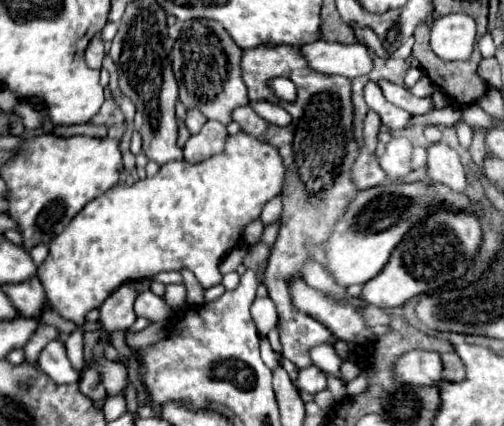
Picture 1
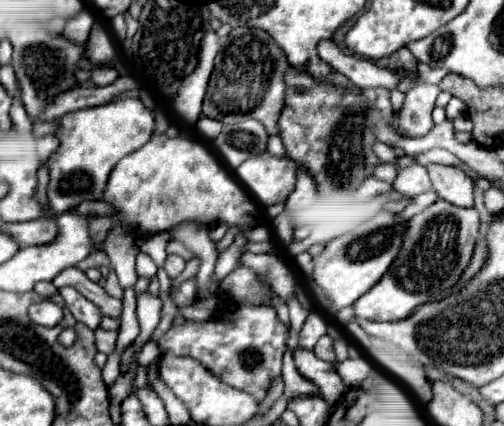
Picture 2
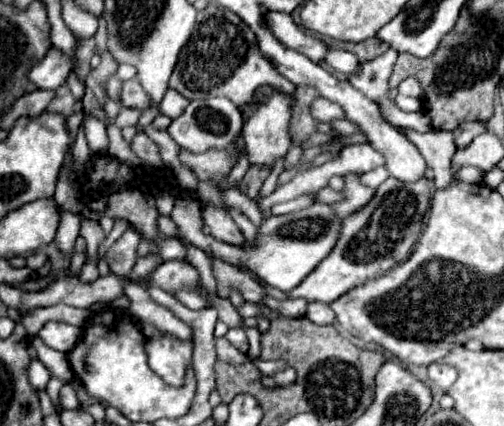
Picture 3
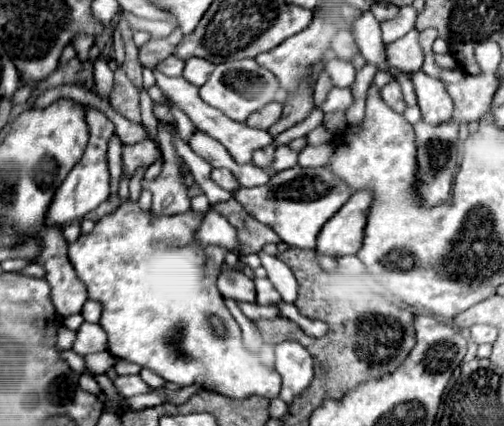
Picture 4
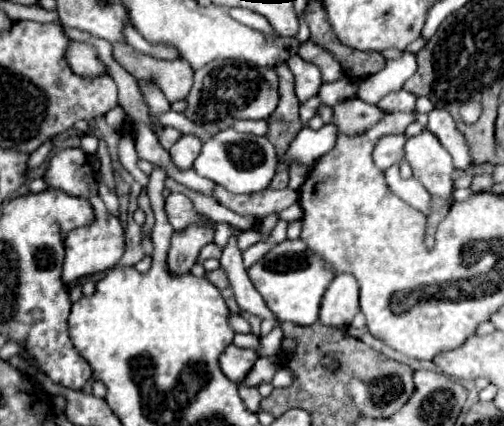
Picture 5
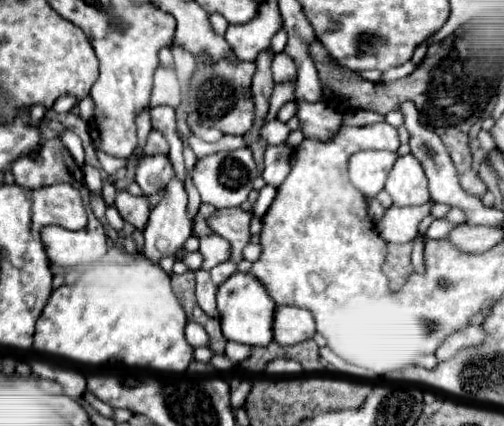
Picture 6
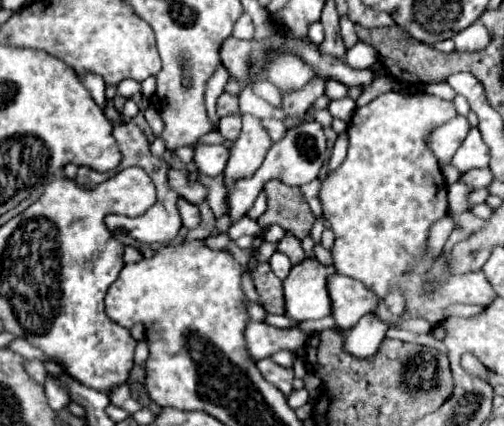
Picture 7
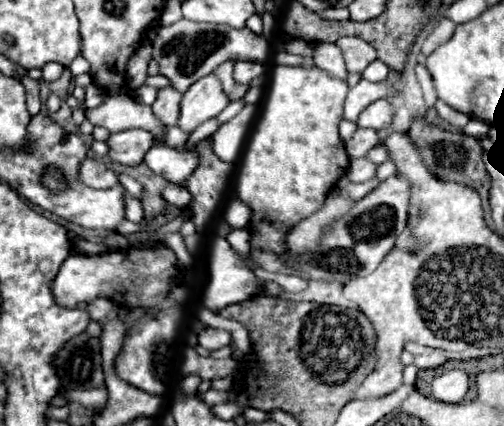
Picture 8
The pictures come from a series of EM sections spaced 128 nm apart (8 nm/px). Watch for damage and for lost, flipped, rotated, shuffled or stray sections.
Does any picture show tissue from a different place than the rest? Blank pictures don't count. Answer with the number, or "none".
none

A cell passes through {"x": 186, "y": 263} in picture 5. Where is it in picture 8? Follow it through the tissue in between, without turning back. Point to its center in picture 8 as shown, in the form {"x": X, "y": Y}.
{"x": 204, "y": 100}

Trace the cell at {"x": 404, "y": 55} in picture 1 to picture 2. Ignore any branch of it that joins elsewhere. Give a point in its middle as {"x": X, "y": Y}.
{"x": 431, "y": 75}

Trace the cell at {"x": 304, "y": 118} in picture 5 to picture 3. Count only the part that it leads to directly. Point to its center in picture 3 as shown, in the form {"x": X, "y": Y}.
{"x": 324, "y": 110}

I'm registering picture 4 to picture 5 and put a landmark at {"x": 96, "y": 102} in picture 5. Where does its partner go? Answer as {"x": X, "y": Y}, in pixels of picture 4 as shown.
{"x": 113, "y": 19}

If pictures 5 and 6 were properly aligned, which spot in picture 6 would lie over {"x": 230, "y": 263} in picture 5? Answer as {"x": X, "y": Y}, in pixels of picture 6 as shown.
{"x": 197, "y": 275}

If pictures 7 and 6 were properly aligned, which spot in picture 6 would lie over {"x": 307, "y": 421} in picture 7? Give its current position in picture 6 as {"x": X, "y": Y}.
{"x": 243, "y": 414}

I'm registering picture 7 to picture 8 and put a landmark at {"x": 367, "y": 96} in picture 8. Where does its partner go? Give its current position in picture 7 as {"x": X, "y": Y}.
{"x": 467, "y": 131}

